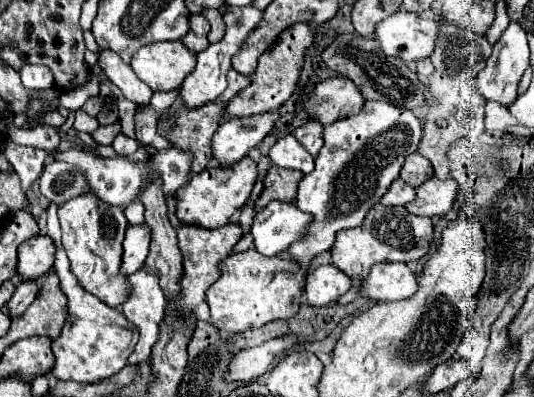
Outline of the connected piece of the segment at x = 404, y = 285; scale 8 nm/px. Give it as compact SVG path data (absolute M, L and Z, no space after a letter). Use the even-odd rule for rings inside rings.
M376 264L364 280L358 280L360 296L384 302L410 298L418 290L418 276L406 264Z

